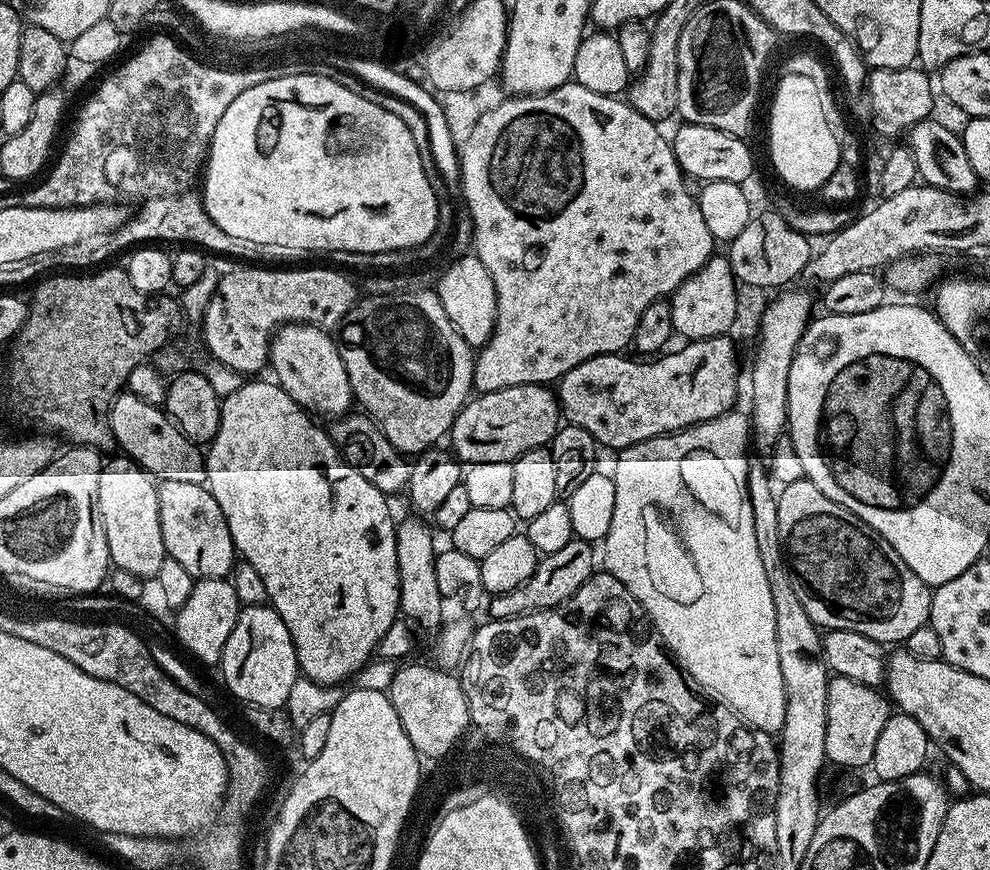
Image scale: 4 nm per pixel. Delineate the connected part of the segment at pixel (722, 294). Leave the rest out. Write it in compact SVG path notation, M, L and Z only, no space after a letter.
M714 254L690 278L682 281L670 297L673 333L685 341L714 338L731 333L736 324L736 288L738 281L727 255Z

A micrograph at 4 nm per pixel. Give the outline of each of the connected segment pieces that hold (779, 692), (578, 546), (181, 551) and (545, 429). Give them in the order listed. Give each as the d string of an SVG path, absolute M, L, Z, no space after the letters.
M740 410L722 414L713 420L702 420L692 428L683 428L680 432L672 432L669 436L650 438L641 444L623 449L616 460L616 472L612 476L614 482L614 518L610 521L610 530L604 536L602 547L602 564L607 572L630 594L634 594L637 602L644 607L644 614L651 620L664 639L664 647L674 657L684 671L694 674L706 690L728 704L733 712L757 732L776 734L781 731L786 718L787 696L783 692L782 666L778 658L778 638L774 620L774 598L770 598L770 582L766 582L766 570L762 570L762 554L758 554L758 541L754 538L754 514L750 510L748 497L748 466L750 457L750 420Z
M573 539L562 546L562 550L554 550L539 557L534 574L509 592L497 592L487 601L487 615L493 620L520 616L523 612L537 612L547 608L557 608L566 602L582 585L587 582L592 573L597 571L598 556L592 553L593 545L586 540Z
M159 481L157 487L158 518L161 520L162 542L165 544L167 559L179 562L196 580L222 580L232 575L232 569L238 563L238 553L230 526L222 514L222 506L212 497L205 485L195 485L191 482Z
M546 384L510 386L506 390L494 390L473 395L460 409L450 433L451 451L465 465L478 462L513 462L520 455L535 448L551 445L554 434L562 426L562 413L557 393Z

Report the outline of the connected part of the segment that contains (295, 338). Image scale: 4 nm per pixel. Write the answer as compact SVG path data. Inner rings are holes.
M285 324L272 337L268 358L275 383L284 388L301 408L312 414L329 412L329 417L339 418L351 409L348 407L353 407L354 397L337 341L328 336L331 335L325 329L312 324Z

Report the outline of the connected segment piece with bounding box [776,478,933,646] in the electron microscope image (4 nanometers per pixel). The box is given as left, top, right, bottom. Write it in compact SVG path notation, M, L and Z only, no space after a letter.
M807 478L798 482L790 482L779 489L778 502L778 534L784 547L784 559L792 571L792 585L798 590L798 598L802 606L806 606L806 614L821 629L854 630L858 634L866 634L866 638L874 638L878 643L900 646L908 641L910 634L918 630L918 626L929 623L928 615L932 605L933 589L870 526L862 522L850 510L838 506L814 482Z

